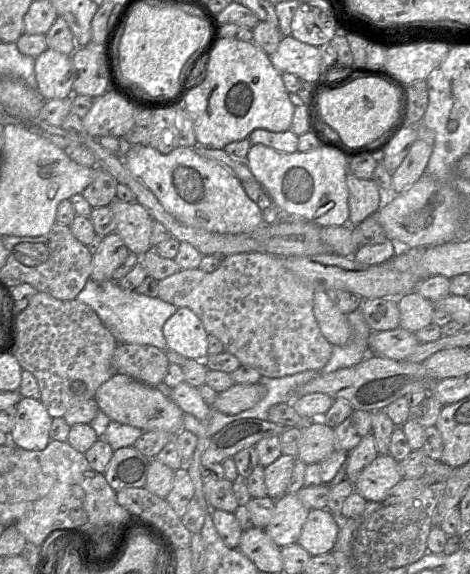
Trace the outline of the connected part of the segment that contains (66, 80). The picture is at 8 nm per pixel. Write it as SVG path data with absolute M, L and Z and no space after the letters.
M50 48L35 58L37 91L45 100L71 98L74 69L69 55Z

